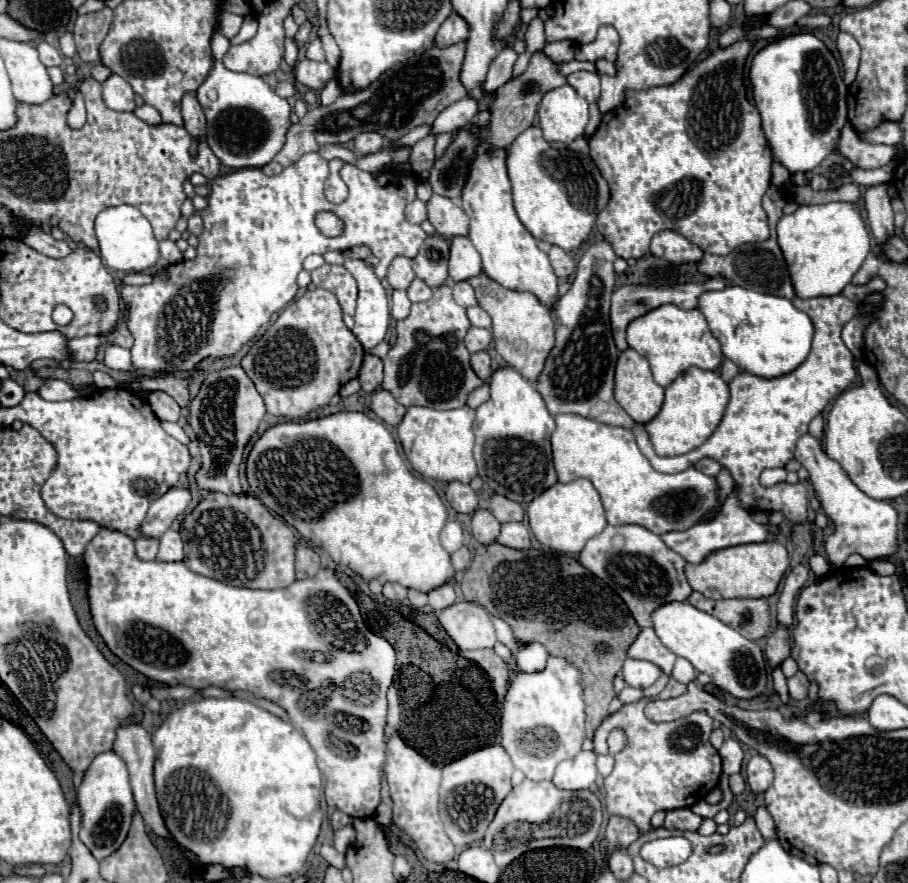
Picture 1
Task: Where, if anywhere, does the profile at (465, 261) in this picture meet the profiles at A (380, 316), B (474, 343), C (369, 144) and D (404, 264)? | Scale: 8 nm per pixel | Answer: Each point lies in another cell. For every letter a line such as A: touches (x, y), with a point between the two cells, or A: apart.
A: apart
B: apart
C: apart
D: apart

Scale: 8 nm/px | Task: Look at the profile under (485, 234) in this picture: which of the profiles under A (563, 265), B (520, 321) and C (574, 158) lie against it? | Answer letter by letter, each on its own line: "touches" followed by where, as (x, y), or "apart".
A: touches (554, 272)
B: touches (516, 290)
C: touches (523, 224)

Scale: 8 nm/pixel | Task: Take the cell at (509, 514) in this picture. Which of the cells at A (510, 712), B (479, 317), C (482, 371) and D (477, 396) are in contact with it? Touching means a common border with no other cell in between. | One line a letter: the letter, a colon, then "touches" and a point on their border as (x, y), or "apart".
A: apart
B: apart
C: apart
D: apart

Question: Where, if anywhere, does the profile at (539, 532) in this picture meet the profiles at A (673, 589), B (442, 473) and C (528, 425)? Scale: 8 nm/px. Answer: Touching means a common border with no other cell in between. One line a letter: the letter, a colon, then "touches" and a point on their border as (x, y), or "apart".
A: touches (589, 539)
B: apart
C: touches (541, 492)

